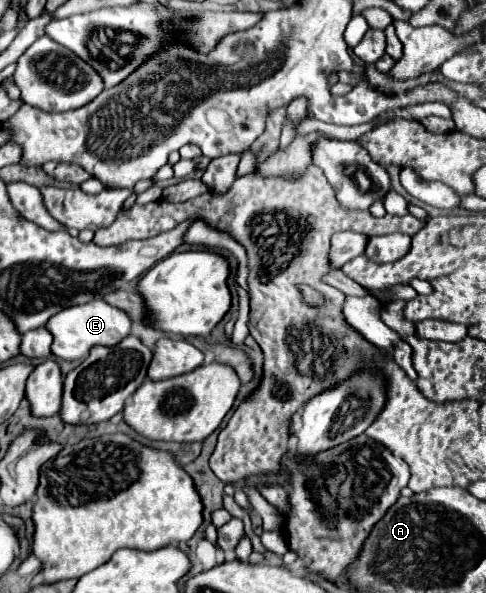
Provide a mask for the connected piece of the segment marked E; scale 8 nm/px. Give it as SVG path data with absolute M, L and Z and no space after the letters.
M94 300L88 304L78 304L70 306L58 314L54 314L46 328L52 332L54 342L52 342L52 354L62 358L62 360L80 360L90 354L94 346L114 346L122 338L126 338L132 330L130 316L124 310L118 310L110 306L106 300Z

